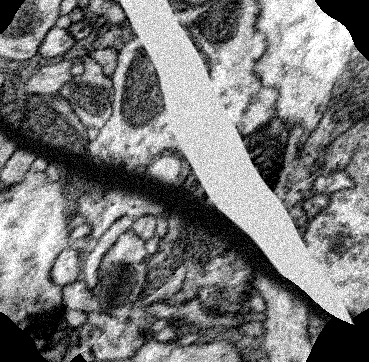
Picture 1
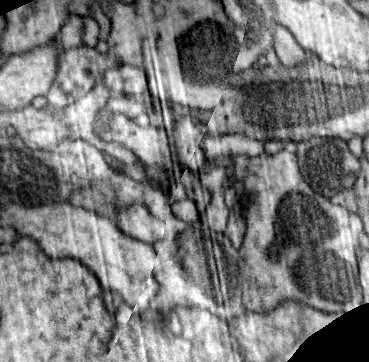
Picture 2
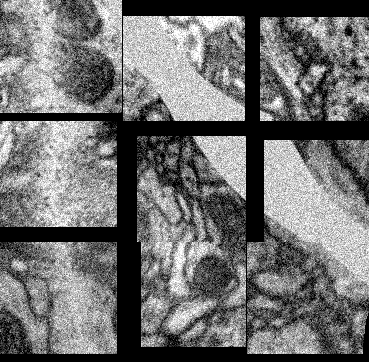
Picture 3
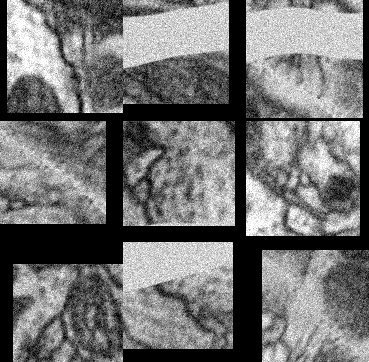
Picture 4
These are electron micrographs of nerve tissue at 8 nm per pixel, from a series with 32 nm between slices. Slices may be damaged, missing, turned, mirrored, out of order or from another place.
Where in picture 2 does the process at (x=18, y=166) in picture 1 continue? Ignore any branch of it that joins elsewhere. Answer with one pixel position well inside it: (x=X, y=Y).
(x=291, y=55)

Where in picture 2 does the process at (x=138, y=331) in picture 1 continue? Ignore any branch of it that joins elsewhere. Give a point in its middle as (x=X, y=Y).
(x=80, y=66)

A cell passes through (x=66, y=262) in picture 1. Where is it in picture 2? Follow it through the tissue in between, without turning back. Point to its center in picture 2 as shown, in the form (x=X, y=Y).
(x=125, y=79)

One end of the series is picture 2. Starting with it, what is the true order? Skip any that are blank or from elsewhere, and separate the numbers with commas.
2, 4, 3, 1

